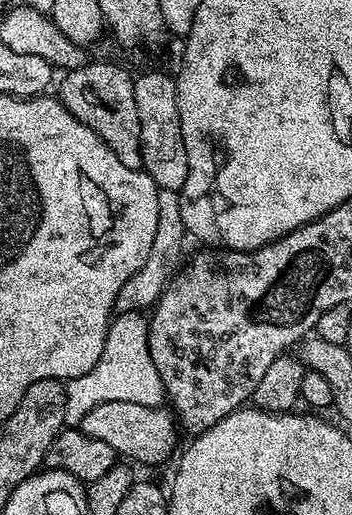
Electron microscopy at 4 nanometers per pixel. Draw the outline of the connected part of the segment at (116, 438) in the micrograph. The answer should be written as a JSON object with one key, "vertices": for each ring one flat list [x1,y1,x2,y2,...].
{"vertices":[[112,400,96,404,96,408,92,408,88,416,84,416,80,429,89,438,104,440,104,444,108,444,117,455,122,457,123,454,126,458,135,458,138,462,147,462,148,465,154,466,173,452,174,445,178,442,179,427,176,425,175,415,162,406]]}

